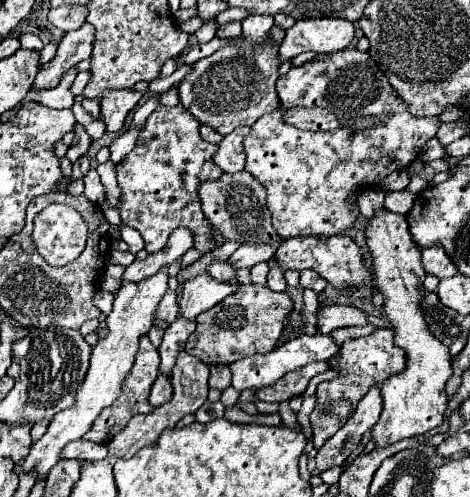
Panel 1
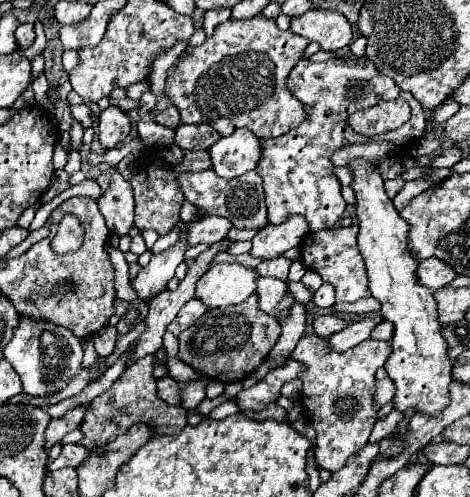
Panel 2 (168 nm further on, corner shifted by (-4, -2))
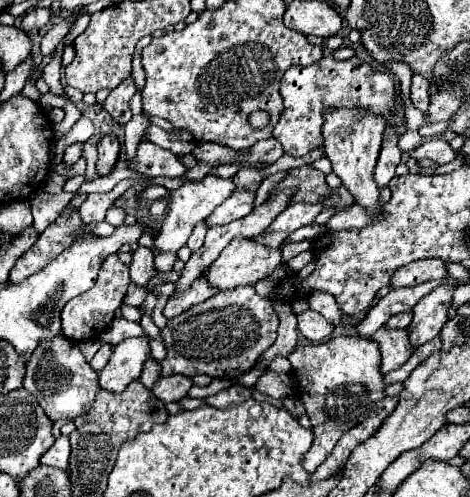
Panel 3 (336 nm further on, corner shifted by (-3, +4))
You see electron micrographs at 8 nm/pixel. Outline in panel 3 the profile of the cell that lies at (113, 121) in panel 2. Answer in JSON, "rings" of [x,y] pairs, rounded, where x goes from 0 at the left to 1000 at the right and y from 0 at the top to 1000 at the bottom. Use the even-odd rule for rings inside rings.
{"rings":[[[226,272],[209,288],[209,324],[204,324],[209,356],[226,356],[238,348],[247,324],[251,324],[251,308],[255,308],[255,288],[243,272]]]}

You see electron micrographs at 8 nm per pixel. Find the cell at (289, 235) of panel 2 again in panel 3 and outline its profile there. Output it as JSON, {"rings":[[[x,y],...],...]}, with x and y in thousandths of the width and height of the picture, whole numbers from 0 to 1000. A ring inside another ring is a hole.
{"rings":[[[643,404],[621,408],[574,449],[574,457],[562,469],[587,469],[587,465],[621,469],[655,449],[668,449],[668,441],[685,425],[685,416],[689,416],[685,404],[677,404],[677,408],[643,408]]]}

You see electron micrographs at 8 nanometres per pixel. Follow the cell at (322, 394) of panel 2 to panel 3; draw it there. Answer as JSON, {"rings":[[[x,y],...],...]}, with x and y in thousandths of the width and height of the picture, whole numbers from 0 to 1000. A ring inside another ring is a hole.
{"rings":[[[715,678],[685,690],[630,698],[613,726],[634,767],[634,799],[651,819],[664,851],[668,891],[647,915],[647,944],[668,952],[672,940],[706,911],[711,895],[753,855],[770,851],[787,823],[817,799],[817,755],[809,751],[809,710],[796,686],[774,678]]]}

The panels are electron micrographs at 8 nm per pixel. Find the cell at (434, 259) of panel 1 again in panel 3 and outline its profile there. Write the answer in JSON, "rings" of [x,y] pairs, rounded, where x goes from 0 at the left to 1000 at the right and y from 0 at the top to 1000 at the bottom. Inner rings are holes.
{"rings":[[[894,521],[872,533],[847,537],[830,561],[830,573],[834,577],[877,577],[877,573],[894,573],[898,565],[940,561],[945,553],[953,553],[945,525]]]}

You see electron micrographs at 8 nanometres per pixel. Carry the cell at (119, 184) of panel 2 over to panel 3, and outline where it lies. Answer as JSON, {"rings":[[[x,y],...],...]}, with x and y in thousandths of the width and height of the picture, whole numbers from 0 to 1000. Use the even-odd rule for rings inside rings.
{"rings":[[[234,416],[230,429],[226,429],[226,441],[221,441],[221,445],[234,449],[234,453],[243,453],[243,457],[251,457],[251,453],[264,449],[264,437],[268,437],[264,421],[255,421],[255,416]]]}

